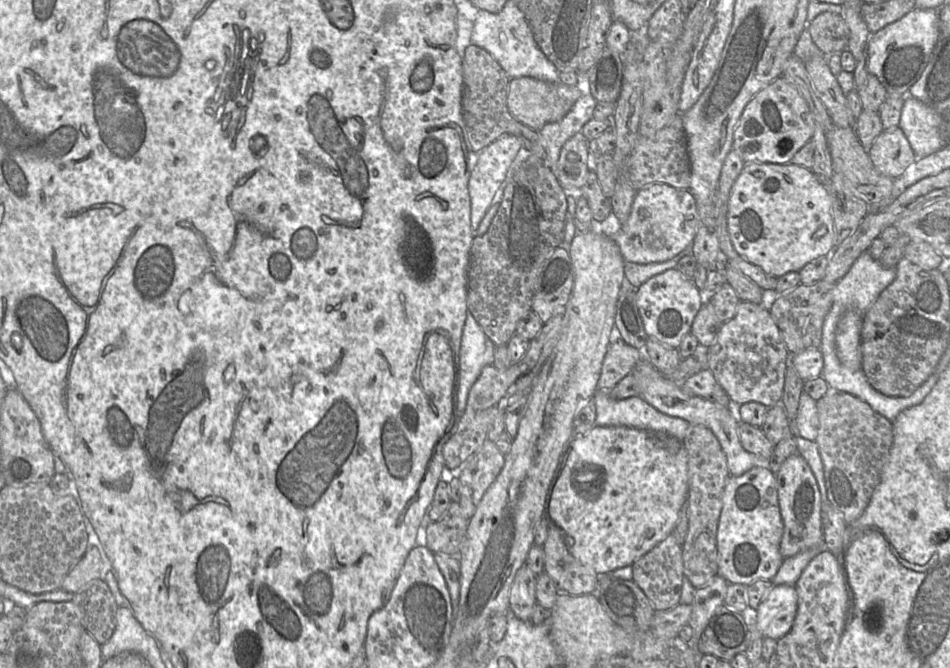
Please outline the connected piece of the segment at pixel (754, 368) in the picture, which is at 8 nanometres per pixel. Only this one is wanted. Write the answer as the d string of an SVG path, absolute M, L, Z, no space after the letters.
M740 301L735 316L723 323L712 345L706 351L707 368L728 394L735 406L759 402L770 408L781 404L790 353L779 328L765 304Z

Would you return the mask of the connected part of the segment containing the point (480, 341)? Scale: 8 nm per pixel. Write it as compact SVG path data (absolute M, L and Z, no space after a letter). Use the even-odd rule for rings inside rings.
M467 312L459 352L459 373L456 390L455 426L463 415L469 391L487 365L485 342L488 338L473 315Z

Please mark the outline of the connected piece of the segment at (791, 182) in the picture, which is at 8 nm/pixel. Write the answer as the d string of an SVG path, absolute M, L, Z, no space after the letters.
M745 163L731 189L727 225L736 252L776 278L788 272L799 272L812 260L828 255L834 245L835 227L829 189L815 178L811 170L793 163Z

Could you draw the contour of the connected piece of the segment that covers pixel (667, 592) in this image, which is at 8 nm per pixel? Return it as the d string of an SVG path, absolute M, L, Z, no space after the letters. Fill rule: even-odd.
M671 533L632 564L633 581L642 589L655 611L667 611L680 603L684 577L682 546Z

